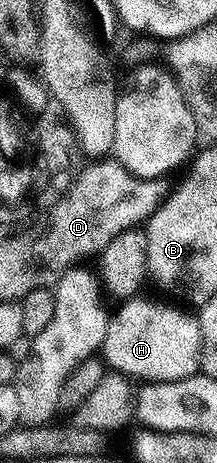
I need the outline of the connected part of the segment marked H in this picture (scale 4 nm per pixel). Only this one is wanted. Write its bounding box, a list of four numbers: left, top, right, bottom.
[101,296,201,383]

